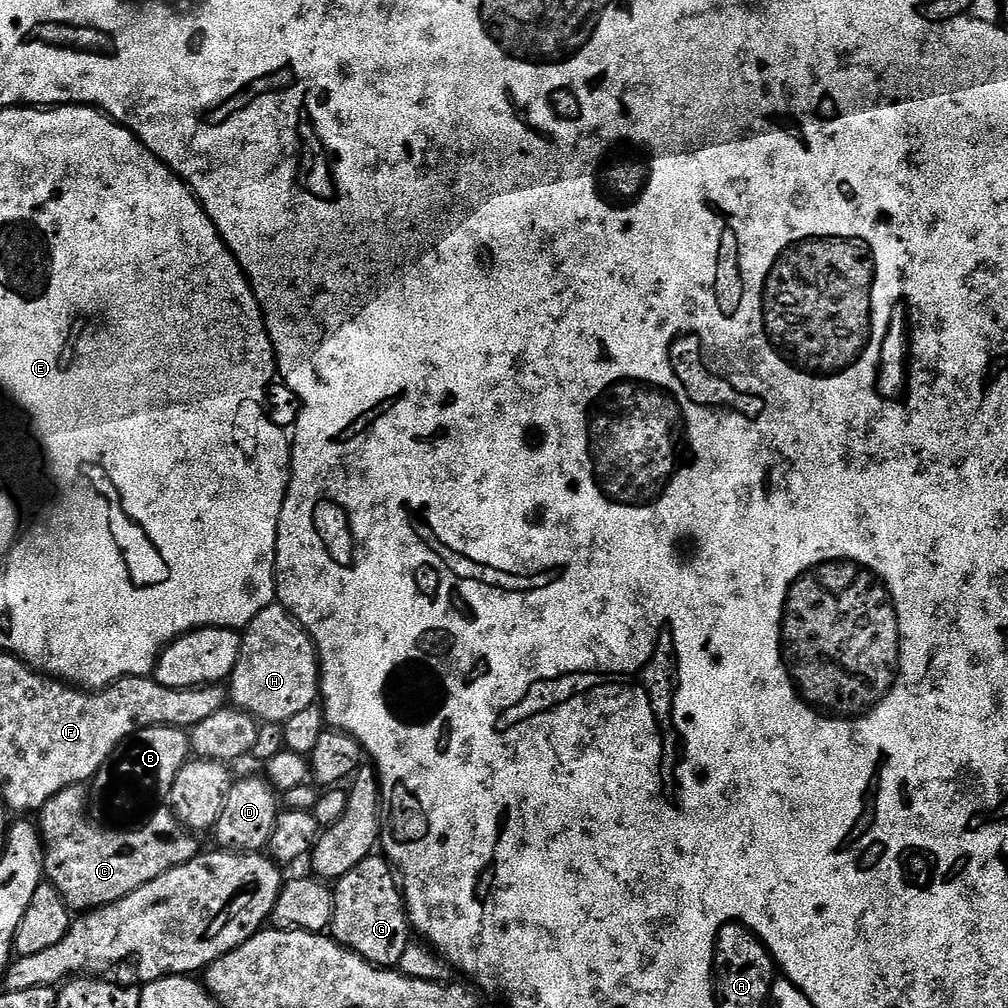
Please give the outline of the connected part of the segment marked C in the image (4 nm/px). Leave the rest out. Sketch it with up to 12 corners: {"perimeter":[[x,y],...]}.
{"perimeter":[[71,784],[38,813],[47,883],[83,914],[190,862],[171,810],[137,832]]}

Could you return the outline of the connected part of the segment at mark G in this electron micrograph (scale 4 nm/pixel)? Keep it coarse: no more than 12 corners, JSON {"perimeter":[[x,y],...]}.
{"perimeter":[[366,857],[335,881],[332,939],[376,968],[414,932],[393,865]]}

